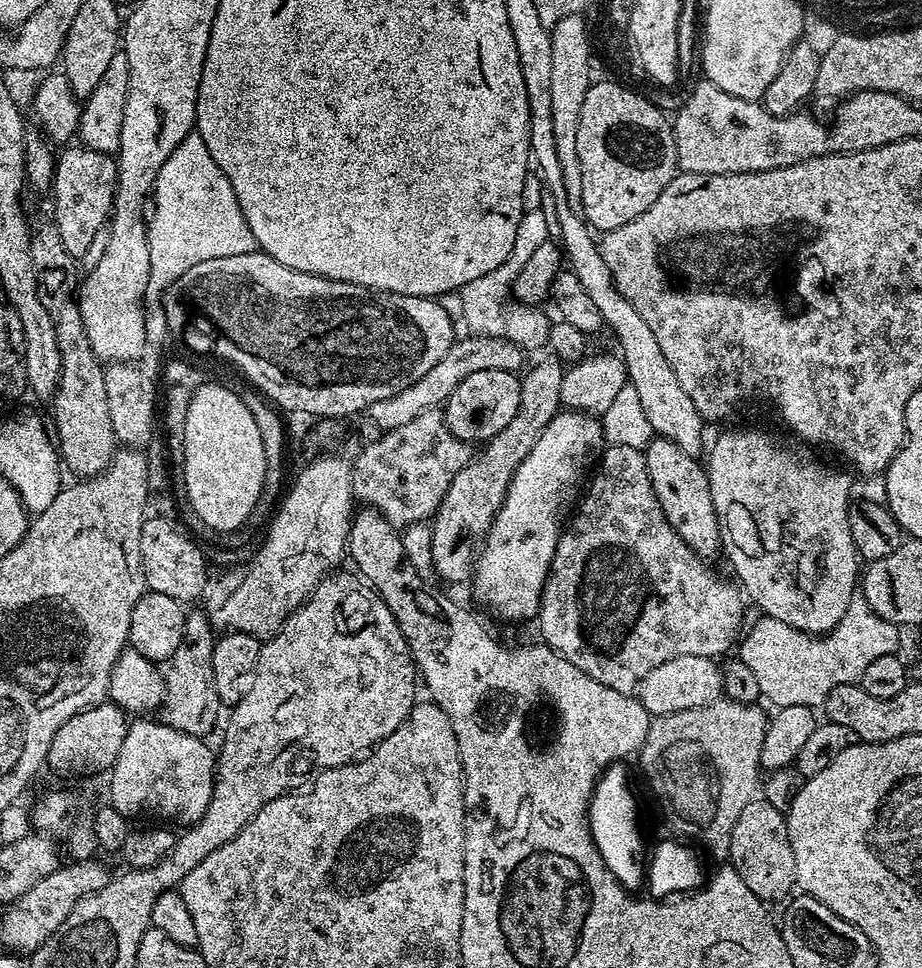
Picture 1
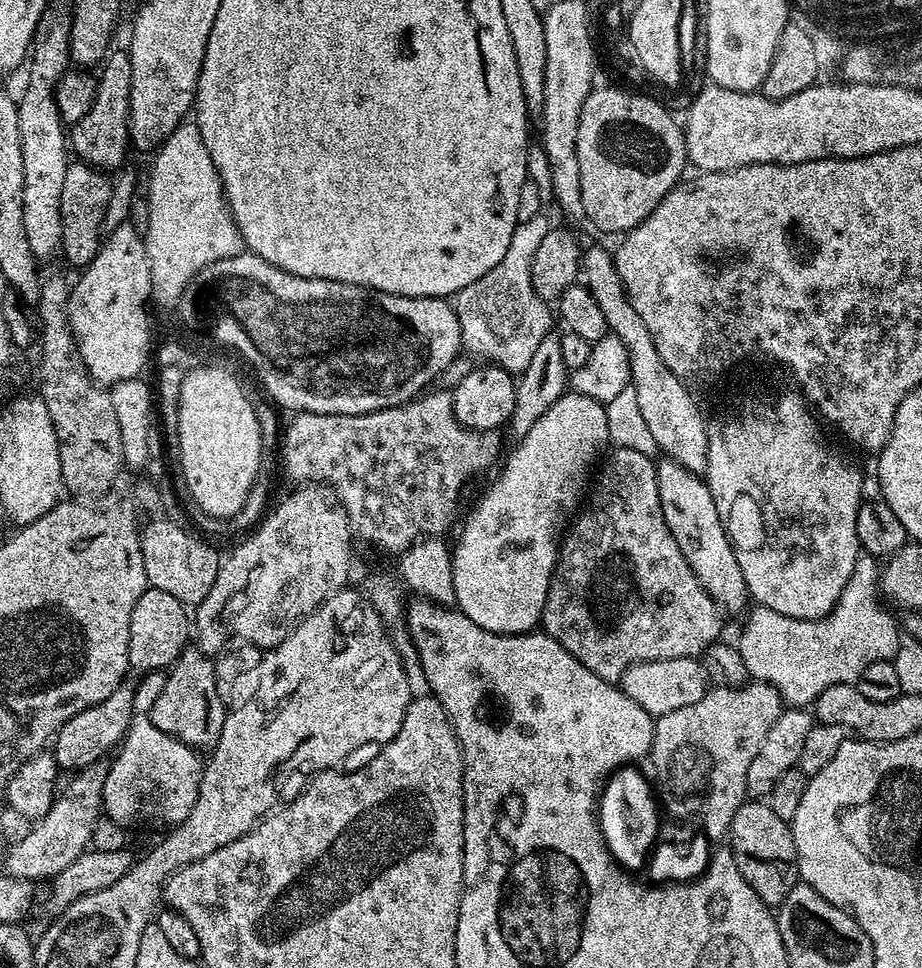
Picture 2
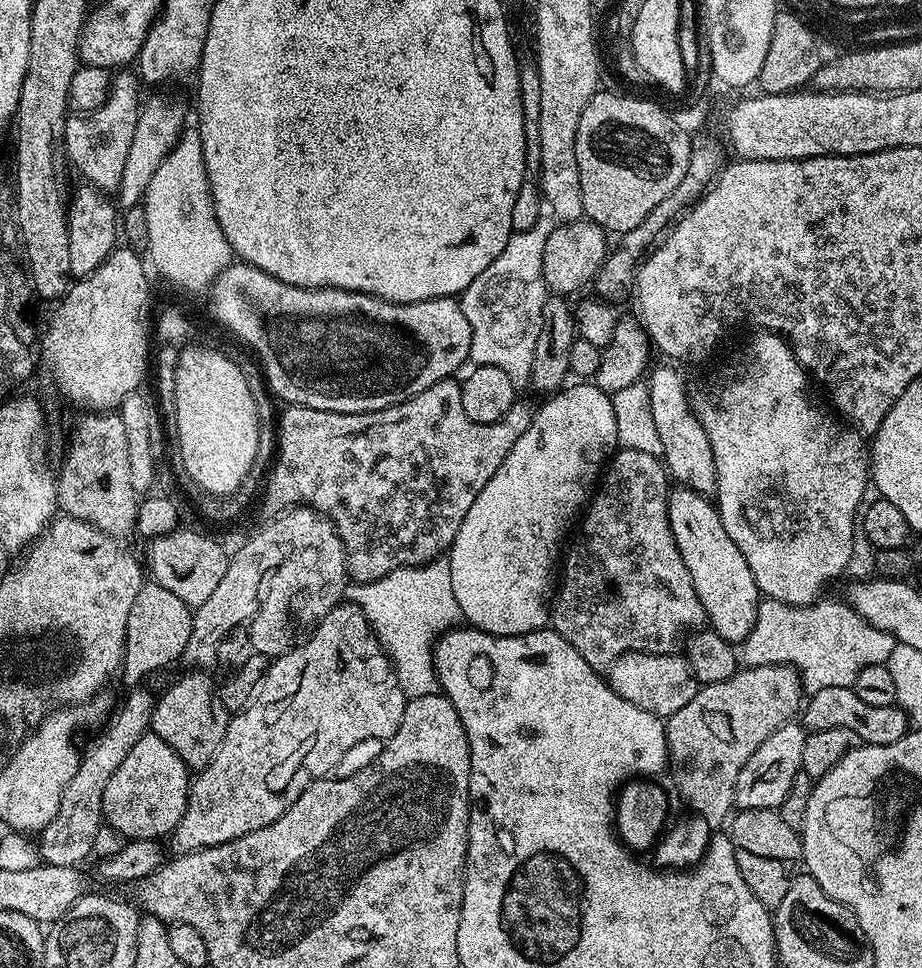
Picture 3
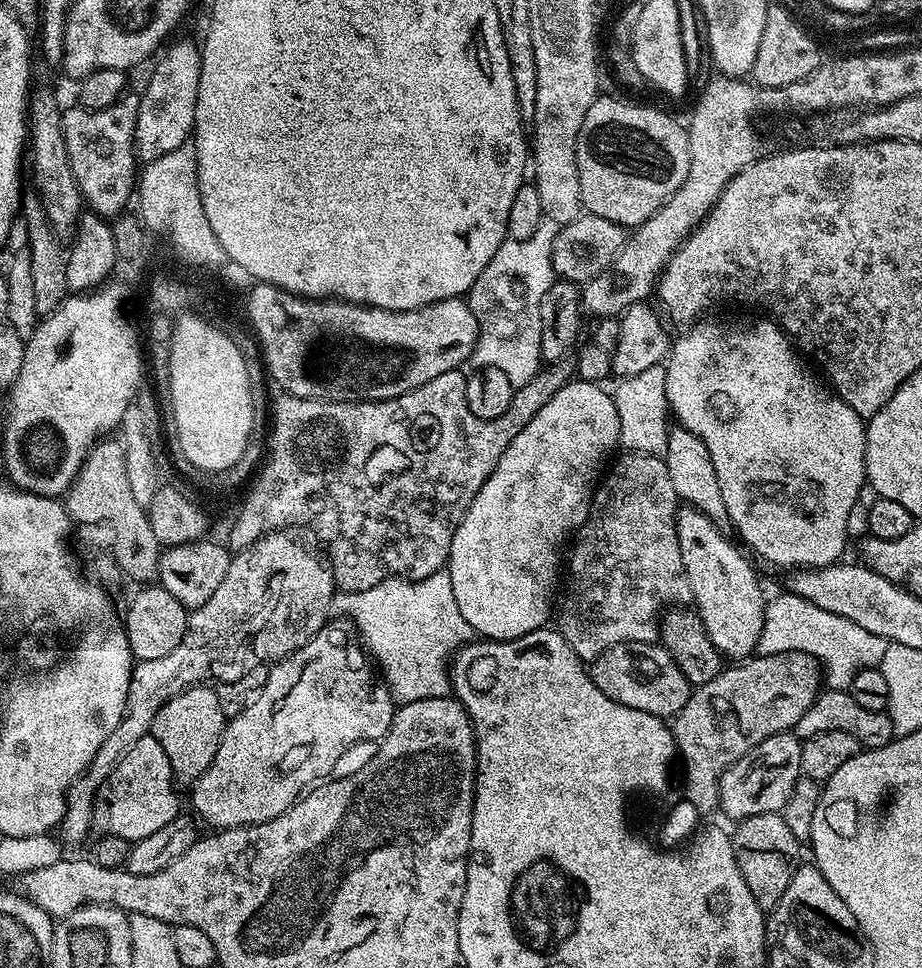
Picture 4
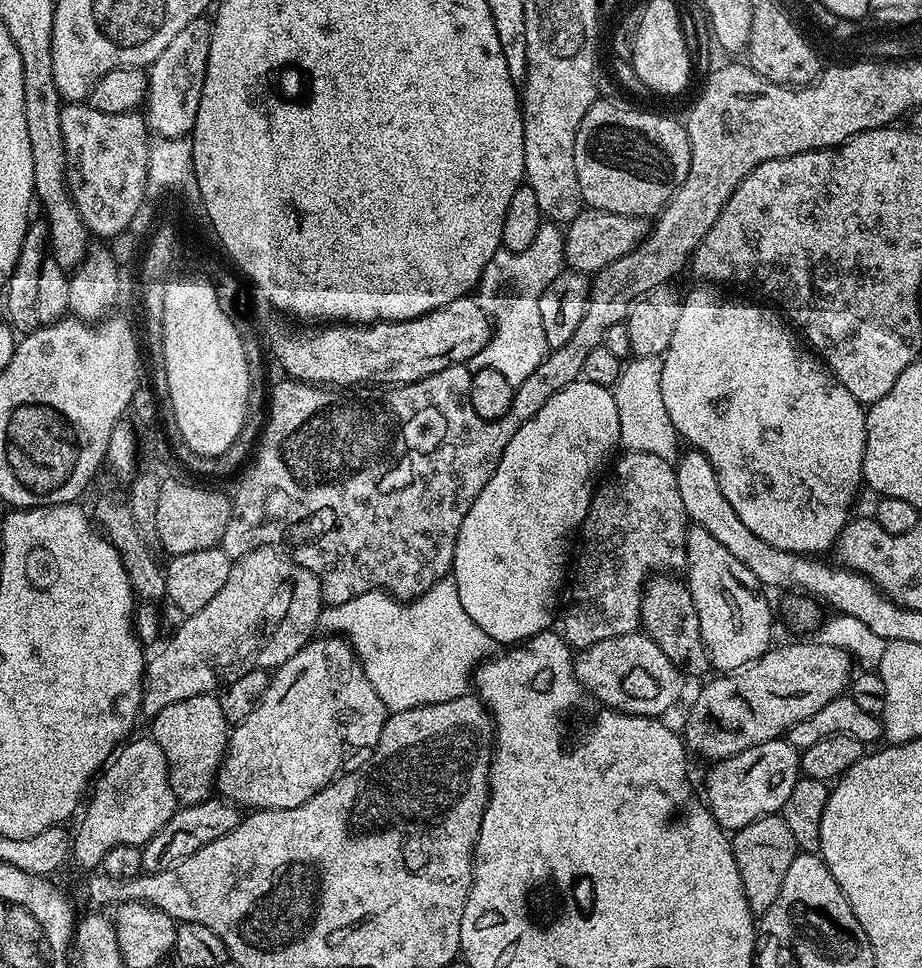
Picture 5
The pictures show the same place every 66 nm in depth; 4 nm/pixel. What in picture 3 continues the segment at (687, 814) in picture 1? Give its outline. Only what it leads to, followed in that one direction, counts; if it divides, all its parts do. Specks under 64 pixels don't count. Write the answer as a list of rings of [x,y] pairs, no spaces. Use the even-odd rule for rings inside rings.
[[[791,664],[744,666],[736,671],[726,682],[714,682],[697,687],[694,698],[682,706],[673,716],[667,717],[668,766],[667,775],[672,775],[672,784],[684,804],[695,815],[701,816],[711,826],[717,826],[729,819],[734,808],[734,786],[738,770],[746,766],[746,758],[774,734],[781,726],[789,723],[792,716],[802,708],[802,685],[799,673]]]

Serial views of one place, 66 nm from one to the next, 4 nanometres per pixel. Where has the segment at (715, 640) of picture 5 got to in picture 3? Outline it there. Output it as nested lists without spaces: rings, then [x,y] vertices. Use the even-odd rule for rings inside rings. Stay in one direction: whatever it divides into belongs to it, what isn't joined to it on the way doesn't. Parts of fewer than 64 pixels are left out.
[[[676,486],[668,493],[668,517],[674,542],[682,554],[682,562],[686,562],[686,570],[690,570],[711,631],[733,646],[742,645],[754,629],[762,593],[754,582],[754,574],[750,574],[750,566],[746,566],[742,550],[726,534],[720,509],[701,492]]]

